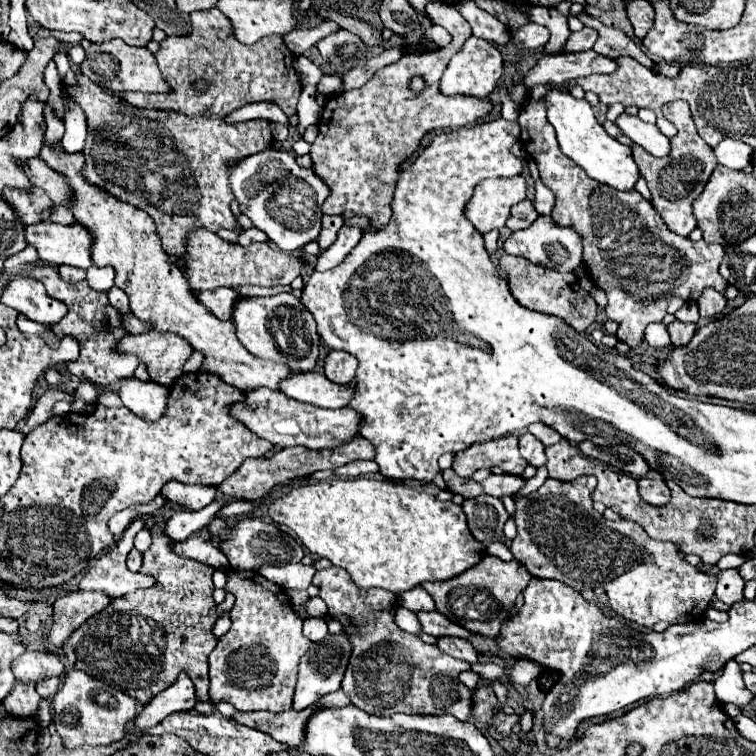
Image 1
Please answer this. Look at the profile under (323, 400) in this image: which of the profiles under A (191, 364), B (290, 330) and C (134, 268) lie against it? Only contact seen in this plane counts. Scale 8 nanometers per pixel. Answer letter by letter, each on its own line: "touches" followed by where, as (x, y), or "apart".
A: apart
B: touches (304, 372)
C: touches (281, 379)

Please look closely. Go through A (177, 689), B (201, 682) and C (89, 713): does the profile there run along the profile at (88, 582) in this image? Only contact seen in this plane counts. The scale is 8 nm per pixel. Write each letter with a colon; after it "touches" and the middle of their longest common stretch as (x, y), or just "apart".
A: apart
B: touches (139, 588)
C: apart

